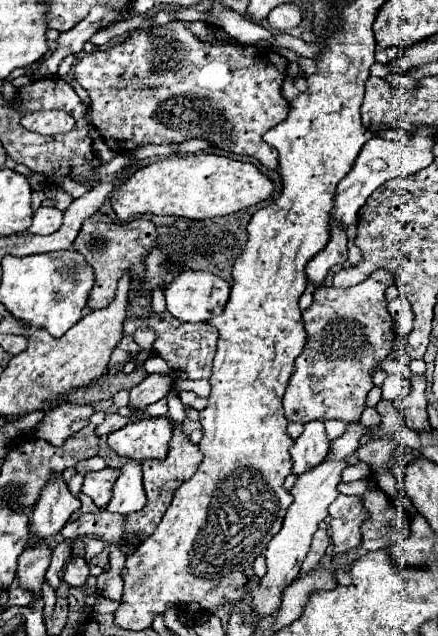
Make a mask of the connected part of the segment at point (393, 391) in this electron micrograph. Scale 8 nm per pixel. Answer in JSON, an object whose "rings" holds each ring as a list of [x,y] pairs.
{"rings":[[[388,374],[388,378],[382,382],[382,400],[396,402],[398,398],[406,396],[408,392],[410,392],[410,380],[406,380],[406,378]]]}

